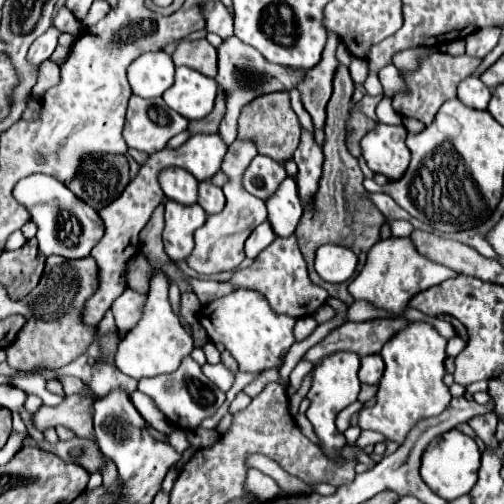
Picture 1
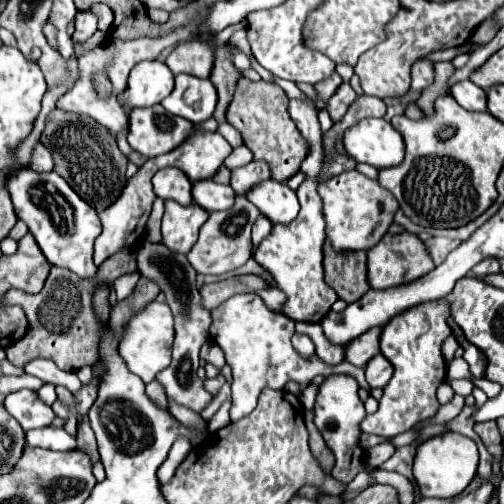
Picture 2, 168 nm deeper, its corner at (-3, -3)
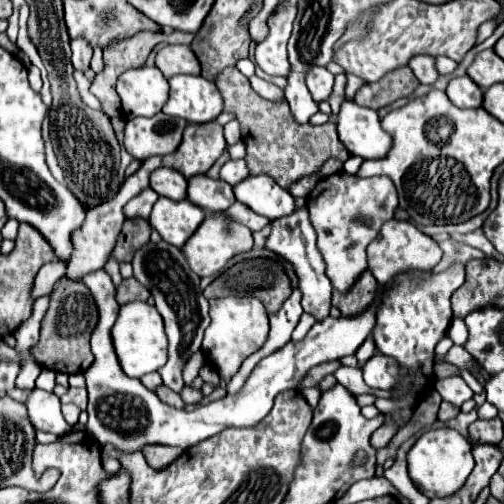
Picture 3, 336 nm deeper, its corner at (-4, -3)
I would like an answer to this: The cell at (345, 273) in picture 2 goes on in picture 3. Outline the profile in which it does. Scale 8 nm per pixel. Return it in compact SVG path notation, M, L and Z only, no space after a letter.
M366 270L360 276L358 284L354 284L354 288L346 296L338 296L338 292L334 292L332 304L342 312L342 316L358 316L372 304L376 292L378 292L378 282L370 274L370 270Z

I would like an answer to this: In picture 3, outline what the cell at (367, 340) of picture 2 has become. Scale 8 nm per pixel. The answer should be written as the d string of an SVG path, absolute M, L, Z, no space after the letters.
M368 336L368 338L364 340L364 344L356 350L356 358L358 358L360 366L364 366L364 362L368 362L374 354L376 354L376 344L374 344L374 340Z

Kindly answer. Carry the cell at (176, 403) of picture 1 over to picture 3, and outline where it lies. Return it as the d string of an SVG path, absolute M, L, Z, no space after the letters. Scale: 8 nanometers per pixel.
M168 242L144 244L142 248L138 248L134 252L132 266L134 266L134 278L150 290L150 294L156 302L154 306L160 312L160 316L164 318L164 328L166 328L166 336L168 336L168 362L158 372L170 390L180 392L184 388L182 368L184 368L186 360L194 352L200 350L202 334L210 324L208 300L202 296L200 278L194 272L190 272L190 268L186 266L186 258L182 256L182 250L174 248Z

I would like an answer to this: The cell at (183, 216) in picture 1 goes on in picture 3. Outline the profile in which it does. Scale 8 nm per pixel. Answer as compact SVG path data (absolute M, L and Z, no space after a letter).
M158 198L150 214L150 224L166 242L182 248L196 232L204 216L204 210L190 200L174 202L170 198Z

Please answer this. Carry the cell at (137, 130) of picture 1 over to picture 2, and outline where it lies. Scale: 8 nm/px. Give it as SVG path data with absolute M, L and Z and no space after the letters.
M155 104L149 108L133 108L127 140L135 152L155 158L177 148L191 132L193 124L189 120L167 112L161 104Z

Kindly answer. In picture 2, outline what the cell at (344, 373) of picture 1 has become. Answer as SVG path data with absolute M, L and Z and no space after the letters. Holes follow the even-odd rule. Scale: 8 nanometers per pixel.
M331 374L325 378L325 382L319 386L317 400L315 400L315 426L319 428L321 436L325 438L327 446L335 454L335 466L333 466L333 478L349 484L361 470L365 452L359 446L359 422L365 418L363 402L357 396L359 384L349 374ZM357 444L357 448L355 448Z

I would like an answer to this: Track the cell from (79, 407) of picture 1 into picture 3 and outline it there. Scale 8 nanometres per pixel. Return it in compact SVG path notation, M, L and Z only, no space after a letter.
M134 278L122 280L120 286L116 288L118 304L126 304L132 300L148 300L148 298L150 298L150 292L142 284L138 284L138 280L134 280Z

